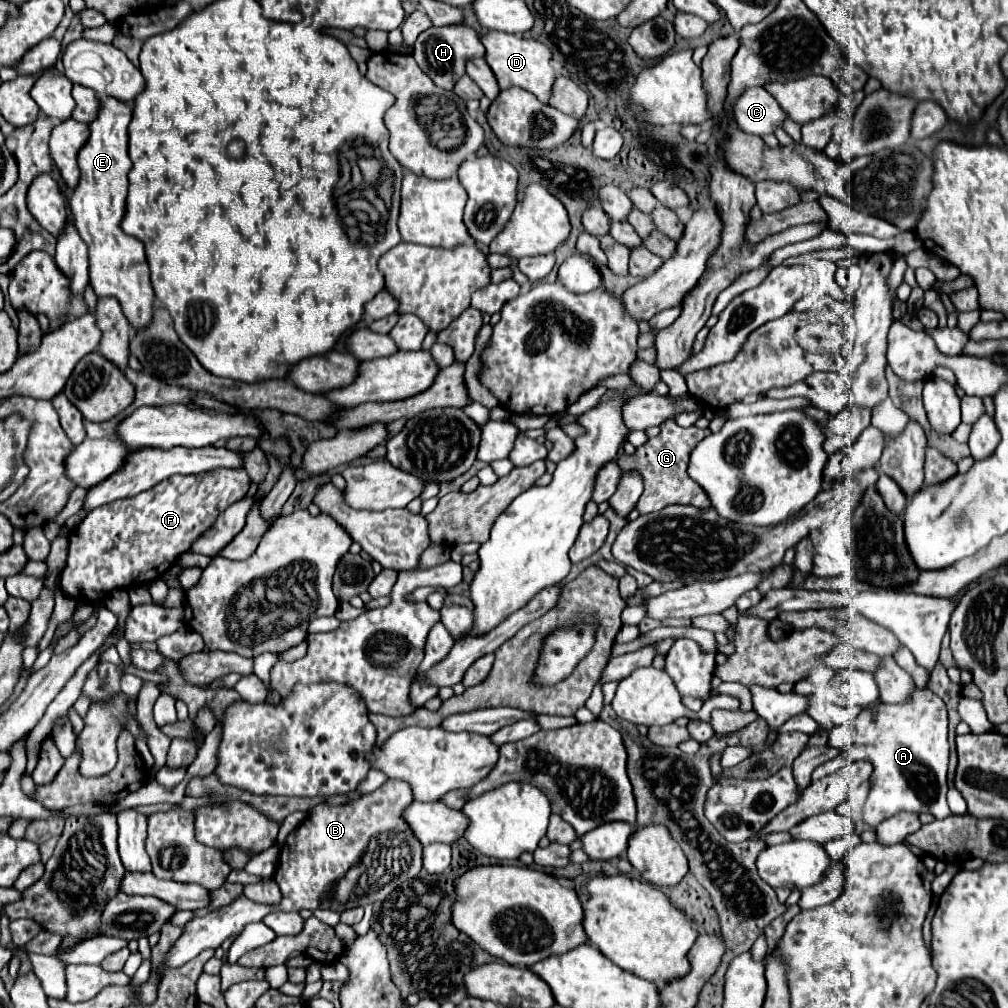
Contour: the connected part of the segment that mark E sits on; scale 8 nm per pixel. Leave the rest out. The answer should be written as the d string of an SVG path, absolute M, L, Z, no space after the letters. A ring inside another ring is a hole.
M113 97L101 99L101 111L97 113L97 119L89 123L89 139L85 141L77 157L81 179L69 199L69 205L73 213L73 223L89 249L89 283L99 297L117 297L131 327L141 329L153 317L149 265L145 259L143 243L137 237L125 235L119 227L125 211L127 173L131 171L131 159L127 155L129 121L129 103Z

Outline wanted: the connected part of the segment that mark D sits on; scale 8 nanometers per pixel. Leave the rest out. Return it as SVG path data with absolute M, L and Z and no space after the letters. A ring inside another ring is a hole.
M489 31L487 35L483 35L481 43L485 45L487 51L485 59L493 69L501 89L521 87L533 93L541 103L549 103L549 95L555 83L555 69L551 67L551 51L543 43L511 33L497 33L497 31Z

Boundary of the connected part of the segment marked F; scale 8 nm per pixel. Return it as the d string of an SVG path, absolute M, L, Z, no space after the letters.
M217 467L217 471L205 471L199 475L173 475L135 497L119 499L115 503L93 509L69 533L69 557L59 581L61 591L73 597L77 603L93 603L115 589L139 587L143 583L161 579L163 573L177 561L177 557L189 551L191 545L217 521L217 515L221 515L221 511L225 511L231 503L237 503L237 499L243 499L247 491L249 477L243 467Z

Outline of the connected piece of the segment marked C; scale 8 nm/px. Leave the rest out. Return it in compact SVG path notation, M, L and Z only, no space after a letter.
M763 87L747 89L733 103L733 115L741 131L759 137L775 133L775 129L783 127L787 119L785 111L781 111L781 105Z

